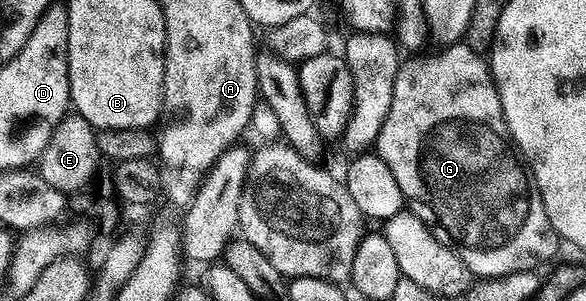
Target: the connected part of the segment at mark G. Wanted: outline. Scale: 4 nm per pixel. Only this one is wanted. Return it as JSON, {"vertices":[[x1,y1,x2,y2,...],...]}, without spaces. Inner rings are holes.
{"vertices":[[465,41,456,42,438,53,440,54,436,58,430,58,427,62,403,61,399,65,392,88,392,108,388,108,388,116,384,116,384,124,380,128,380,136,376,143,376,153,384,160,384,164,388,164,392,176,396,176,396,184,400,184,400,192,411,212,430,229,436,240,440,240,448,249,458,254,460,260,464,260,466,267,479,279,503,278,525,270,537,271,541,262,555,257,559,237,557,232,550,229,540,188,534,183,525,161,520,157,518,147,514,145,512,132,504,120,504,108,500,104,494,77,490,75,490,63,483,55,472,52,472,48,468,48]]}

